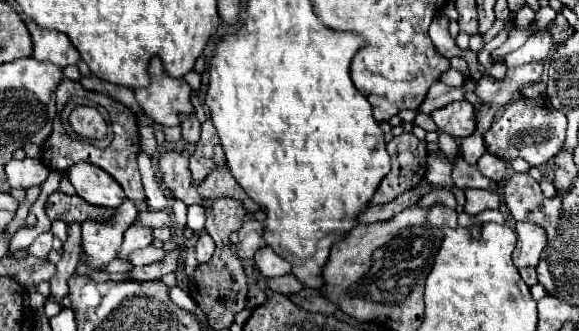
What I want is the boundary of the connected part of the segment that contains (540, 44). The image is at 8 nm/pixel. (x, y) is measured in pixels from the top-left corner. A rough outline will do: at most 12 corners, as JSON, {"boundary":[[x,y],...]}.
{"boundary":[[547,30],[529,36],[517,52],[505,56],[507,66],[533,60],[547,62],[553,38]]}

